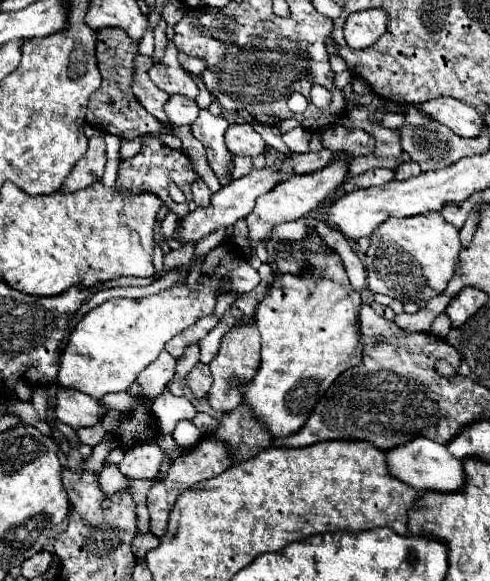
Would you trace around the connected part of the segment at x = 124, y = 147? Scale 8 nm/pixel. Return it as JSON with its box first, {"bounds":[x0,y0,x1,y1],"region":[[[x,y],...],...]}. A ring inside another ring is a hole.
{"bounds":[121,138,143,160],"region":[[[137,138],[137,140],[123,140],[121,144],[121,160],[127,160],[131,156],[135,156],[143,146],[143,138]]]}

